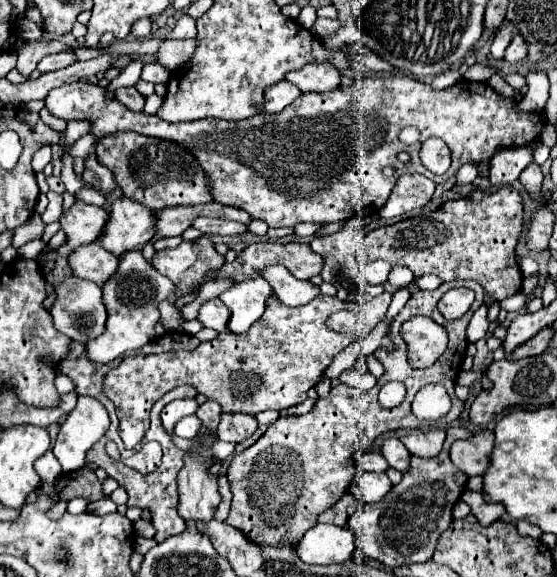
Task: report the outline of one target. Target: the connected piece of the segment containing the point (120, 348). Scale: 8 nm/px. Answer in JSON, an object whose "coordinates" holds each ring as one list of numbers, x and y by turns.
{"coordinates":[[132,250,120,256,118,270,114,276,102,284,104,292,104,304,108,310,106,330,98,338,86,342,86,356,92,362,108,364,116,360,120,354,138,350,150,340,154,340,154,326,160,320,158,304,174,294,174,282,166,276,162,276,144,256,140,250]]}

